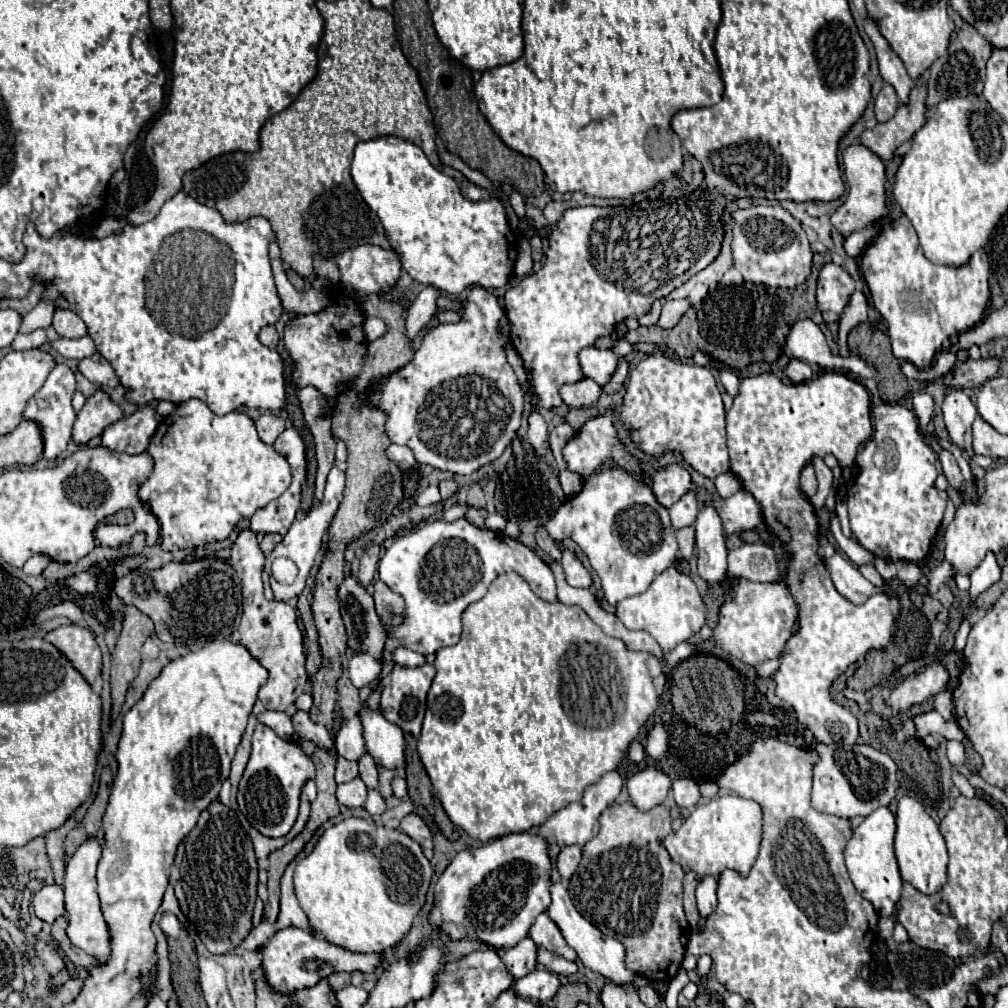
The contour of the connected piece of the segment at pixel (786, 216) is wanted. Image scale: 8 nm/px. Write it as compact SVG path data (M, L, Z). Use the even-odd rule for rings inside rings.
M749 206L731 214L731 252L733 268L737 268L747 282L765 286L795 288L803 284L811 272L813 252L801 224L781 206Z

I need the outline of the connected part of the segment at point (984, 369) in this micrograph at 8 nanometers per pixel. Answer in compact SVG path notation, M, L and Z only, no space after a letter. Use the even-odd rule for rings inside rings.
M995 358L989 360L967 360L963 364L959 364L953 370L951 380L947 380L949 388L977 388L981 386L985 380L993 378L999 370L999 362Z

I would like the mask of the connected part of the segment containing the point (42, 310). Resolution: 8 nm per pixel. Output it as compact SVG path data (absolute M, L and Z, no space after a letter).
M41 300L29 314L23 316L21 332L33 332L37 328L49 328L51 320L53 320L53 312L55 312L53 302Z

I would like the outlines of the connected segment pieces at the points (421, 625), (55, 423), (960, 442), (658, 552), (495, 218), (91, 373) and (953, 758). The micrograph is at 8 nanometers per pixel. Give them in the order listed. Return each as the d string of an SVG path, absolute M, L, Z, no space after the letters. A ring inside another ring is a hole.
M459 518L453 524L445 524L441 520L429 520L427 524L411 530L409 534L399 536L393 546L381 558L381 580L405 600L405 618L397 626L385 626L387 636L397 638L405 648L419 652L423 656L437 652L443 646L453 646L461 636L461 612L473 602L485 596L489 584L503 572L519 572L531 586L531 590L547 600L557 600L555 578L549 566L519 540L513 540L505 532L493 532L485 528L477 528L465 518Z
M57 364L53 372L49 374L41 392L37 392L33 400L29 400L23 412L25 420L33 420L35 424L39 424L41 436L43 436L43 458L47 460L55 460L67 448L67 442L71 440L71 428L75 422L75 410L71 406L73 392L75 392L75 376L71 368L67 364Z
M951 390L945 396L941 408L951 442L961 450L971 452L971 424L977 418L977 408L969 400L969 396L963 390Z
M605 468L601 472L595 472L583 482L583 490L567 500L553 520L545 526L547 532L555 542L561 542L563 538L571 538L579 544L579 548L587 554L591 568L599 574L601 578L601 588L605 594L605 600L609 604L617 604L623 598L635 596L645 592L649 588L651 580L667 570L675 560L677 560L677 538L675 538L675 528L671 526L669 512L661 504L657 504L651 488L643 482L633 480L627 472L617 470L617 468Z
M381 136L359 142L351 160L351 176L367 206L379 216L391 248L399 254L401 266L411 278L447 294L459 294L473 284L483 288L503 288L509 282L513 262L509 258L509 242L505 238L509 224L503 204L499 200L471 202L463 198L457 182L435 170L419 146L397 136Z
M95 352L95 354L89 356L89 358L83 358L83 360L79 362L79 370L81 370L81 374L83 374L87 380L91 380L91 382L95 382L95 384L111 386L111 388L119 386L117 374L113 372L111 364L109 364L99 352Z
M947 740L947 758L951 764L965 764L963 744L955 742L955 740Z

